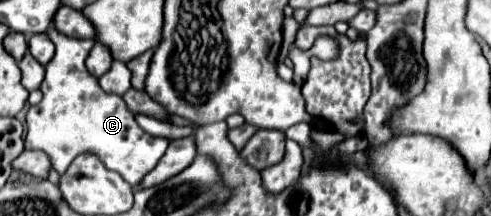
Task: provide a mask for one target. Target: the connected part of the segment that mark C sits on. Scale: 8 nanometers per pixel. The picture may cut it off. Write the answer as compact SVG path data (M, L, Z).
M47 30L47 34L55 44L55 56L45 66L45 80L41 84L43 100L27 112L25 148L43 150L51 158L59 176L65 174L67 166L79 152L91 152L109 170L121 174L121 178L133 188L139 186L141 178L151 172L165 154L169 142L143 132L123 98L103 92L95 76L85 70L85 58L95 44L93 40L65 38L57 30Z

